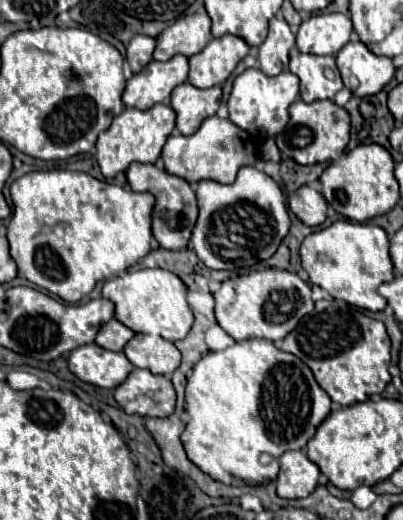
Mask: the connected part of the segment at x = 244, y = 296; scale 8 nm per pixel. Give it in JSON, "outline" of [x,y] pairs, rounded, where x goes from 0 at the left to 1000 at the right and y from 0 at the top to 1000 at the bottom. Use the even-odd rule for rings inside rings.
{"outline":[[[695,517],[625,521],[615,529],[596,529],[586,540],[556,540],[551,552],[531,563],[536,613],[541,625],[586,656],[610,656],[630,648],[695,656],[720,637],[734,633],[734,625],[754,606],[774,602],[779,583],[769,567],[774,567],[769,548],[754,544],[725,521]]]}

